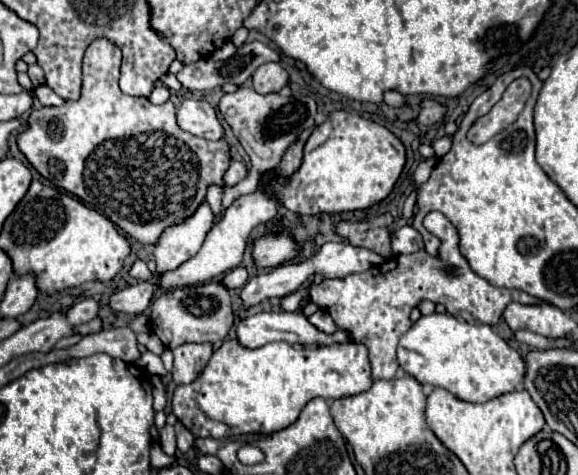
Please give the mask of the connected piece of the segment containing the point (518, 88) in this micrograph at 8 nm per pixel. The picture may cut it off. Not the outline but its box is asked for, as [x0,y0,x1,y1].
[467,78,531,144]

